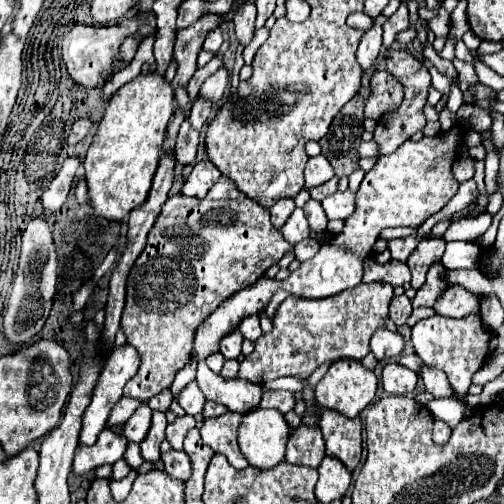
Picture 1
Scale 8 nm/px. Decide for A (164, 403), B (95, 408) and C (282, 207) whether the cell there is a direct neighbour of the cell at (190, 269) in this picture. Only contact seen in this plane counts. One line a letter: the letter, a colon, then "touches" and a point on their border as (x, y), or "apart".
A: touches (158, 394)
B: touches (138, 364)
C: touches (271, 220)

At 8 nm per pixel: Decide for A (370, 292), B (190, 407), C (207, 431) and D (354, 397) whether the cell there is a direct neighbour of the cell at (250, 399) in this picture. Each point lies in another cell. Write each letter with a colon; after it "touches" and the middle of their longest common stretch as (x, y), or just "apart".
A: touches (249, 380)
B: touches (200, 389)
C: touches (235, 412)
D: apart

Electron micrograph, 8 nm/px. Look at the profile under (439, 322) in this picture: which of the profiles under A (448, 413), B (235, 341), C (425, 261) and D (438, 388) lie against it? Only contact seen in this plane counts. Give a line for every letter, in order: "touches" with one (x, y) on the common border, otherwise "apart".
A: touches (463, 406)
B: apart
C: apart
D: touches (443, 373)

